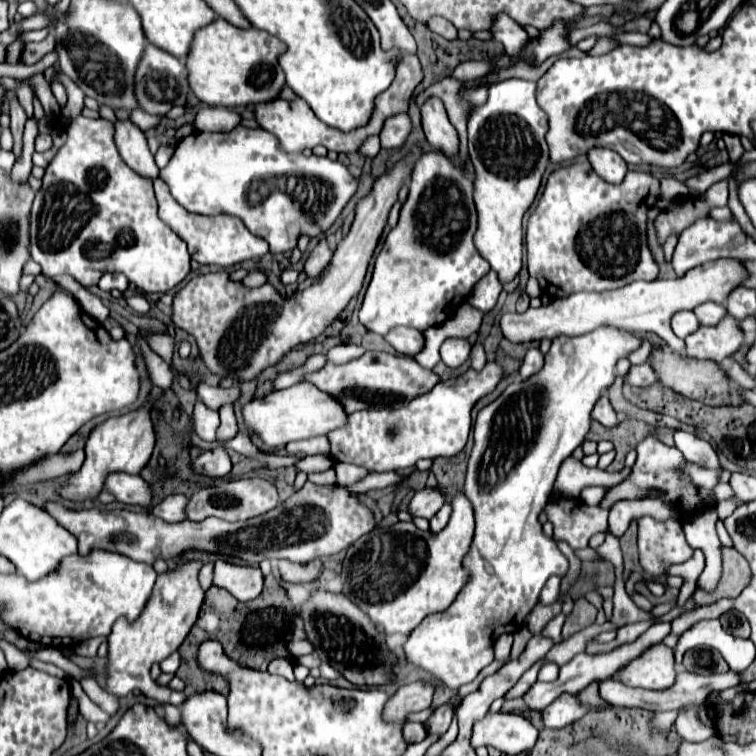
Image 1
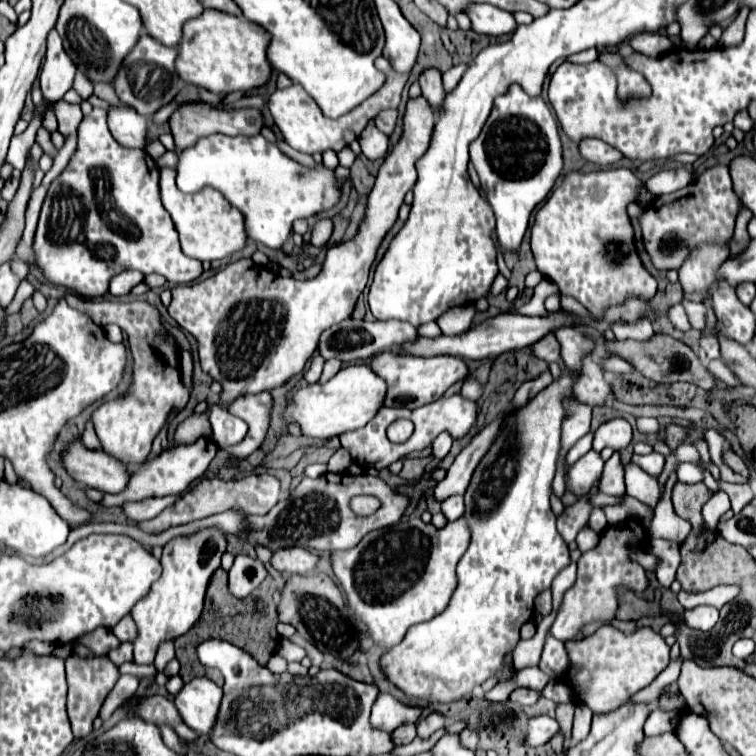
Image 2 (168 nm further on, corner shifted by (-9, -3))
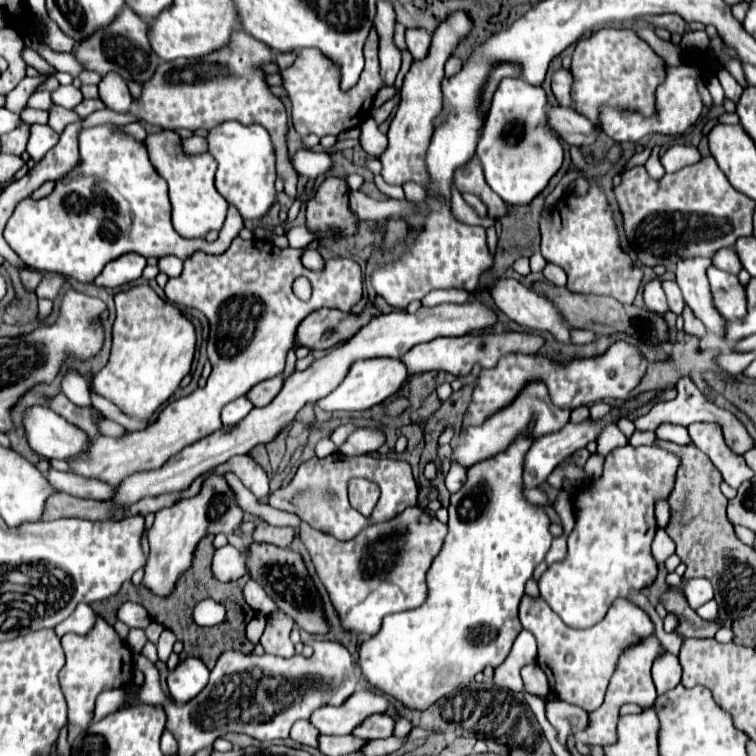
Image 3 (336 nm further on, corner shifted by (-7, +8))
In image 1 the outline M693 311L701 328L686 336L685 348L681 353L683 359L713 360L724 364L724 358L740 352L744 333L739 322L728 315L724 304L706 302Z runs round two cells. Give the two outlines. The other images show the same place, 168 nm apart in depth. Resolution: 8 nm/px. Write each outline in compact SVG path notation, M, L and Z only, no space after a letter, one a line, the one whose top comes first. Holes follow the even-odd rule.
M706 302L697 306L694 310L694 315L698 317L701 326L717 326L722 319L728 315L724 304L716 302Z
M727 315L717 326L701 326L697 332L686 336L681 356L683 359L713 360L724 364L724 358L740 352L744 338L739 322Z

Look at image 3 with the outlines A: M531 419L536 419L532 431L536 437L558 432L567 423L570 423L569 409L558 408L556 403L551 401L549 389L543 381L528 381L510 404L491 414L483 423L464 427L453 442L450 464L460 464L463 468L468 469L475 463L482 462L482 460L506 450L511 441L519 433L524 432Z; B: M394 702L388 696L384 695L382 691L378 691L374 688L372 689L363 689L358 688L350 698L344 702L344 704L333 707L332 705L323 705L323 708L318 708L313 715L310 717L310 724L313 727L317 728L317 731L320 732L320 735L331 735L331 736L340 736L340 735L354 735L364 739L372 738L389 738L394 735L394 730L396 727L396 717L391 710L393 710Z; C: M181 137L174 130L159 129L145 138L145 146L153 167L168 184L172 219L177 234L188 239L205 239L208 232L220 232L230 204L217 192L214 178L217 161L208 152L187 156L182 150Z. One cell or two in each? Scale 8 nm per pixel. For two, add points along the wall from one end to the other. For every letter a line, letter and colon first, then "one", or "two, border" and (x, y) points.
A: one
B: two, border (390, 712), (370, 715), (352, 731), (352, 734)
C: one

